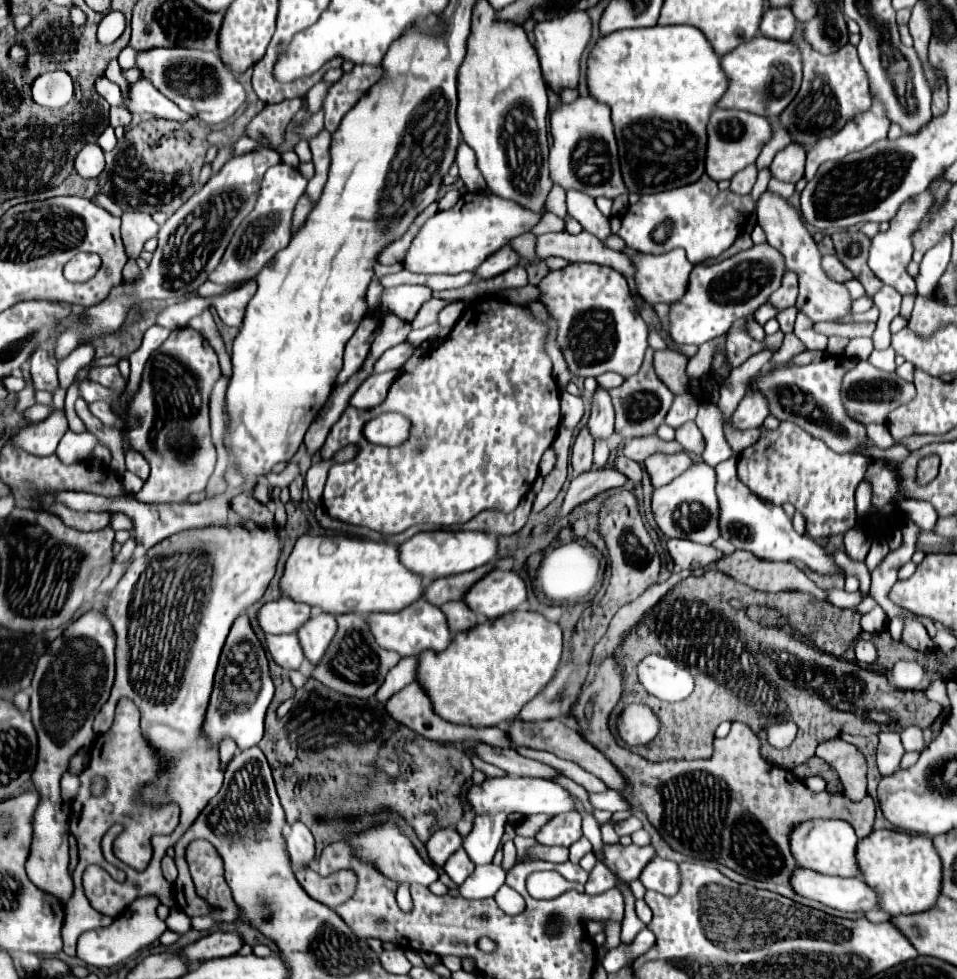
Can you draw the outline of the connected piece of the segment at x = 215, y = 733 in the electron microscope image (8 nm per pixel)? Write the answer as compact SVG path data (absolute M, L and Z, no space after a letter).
M243 614L235 620L223 646L219 668L215 674L215 686L205 714L205 734L209 734L209 742L213 742L213 748L219 750L219 744L227 738L235 740L239 750L257 746L263 738L265 710L273 698L273 692L275 686L269 676L265 650L261 648L255 632L251 630L249 618Z

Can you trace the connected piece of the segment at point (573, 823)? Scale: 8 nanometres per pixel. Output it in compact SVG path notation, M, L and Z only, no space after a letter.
M557 814L557 818L551 818L541 832L537 834L537 840L545 846L571 846L575 840L581 838L581 824L575 820L581 818L577 814Z

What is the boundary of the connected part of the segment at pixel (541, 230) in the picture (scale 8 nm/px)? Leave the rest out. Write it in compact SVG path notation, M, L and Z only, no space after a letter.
M545 214L541 218L541 222L533 228L533 232L539 236L539 234L545 234L545 232L559 232L559 230L565 230L565 222L555 216L555 214Z

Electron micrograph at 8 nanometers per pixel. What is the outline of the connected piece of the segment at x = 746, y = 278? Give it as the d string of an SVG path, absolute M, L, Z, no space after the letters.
M769 242L753 244L713 266L695 266L685 296L671 304L671 338L679 344L699 346L725 334L733 322L753 314L769 300L769 296L781 286L785 272L785 258L781 258L781 252L773 250Z

